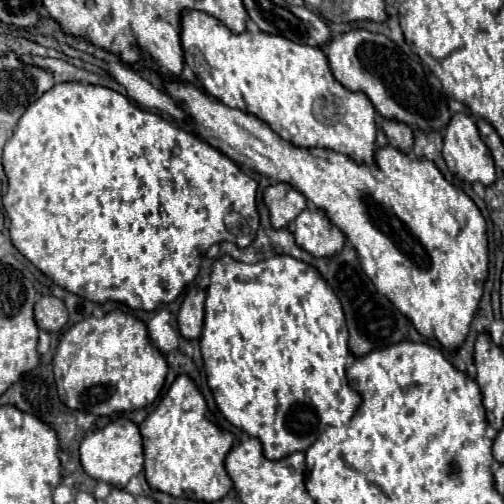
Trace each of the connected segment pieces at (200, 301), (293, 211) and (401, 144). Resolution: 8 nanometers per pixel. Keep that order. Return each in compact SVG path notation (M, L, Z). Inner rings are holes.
M198 286L190 288L180 312L178 312L178 330L186 340L194 340L202 332L202 322L204 322L204 300L206 292Z
M276 184L264 190L264 204L270 212L272 226L286 228L306 208L306 198L290 184Z
M384 120L382 124L386 136L388 136L388 144L396 150L400 150L402 154L410 154L412 146L414 146L414 136L412 136L412 128L402 124L402 122L394 122L394 120Z

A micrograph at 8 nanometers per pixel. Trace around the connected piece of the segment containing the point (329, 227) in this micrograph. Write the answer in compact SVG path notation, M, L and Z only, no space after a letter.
M304 210L294 220L296 244L316 258L334 256L342 250L344 234L326 218L322 210Z

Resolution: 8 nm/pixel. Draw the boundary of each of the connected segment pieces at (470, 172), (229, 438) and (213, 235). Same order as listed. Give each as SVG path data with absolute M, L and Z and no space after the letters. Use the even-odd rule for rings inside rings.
M466 114L452 116L444 138L444 160L452 174L462 182L492 186L496 182L496 166L492 154L482 142L476 124Z
M186 374L174 380L166 396L160 400L158 408L140 424L140 434L144 444L144 474L152 490L160 490L176 498L188 496L190 500L198 502L218 502L232 490L232 480L226 476L224 470L224 458L234 444L234 436L206 418L204 396Z
M64 82L56 84L48 92L44 92L32 106L26 108L22 118L16 124L14 136L4 146L2 154L2 166L8 178L8 192L2 198L4 210L10 218L10 238L12 244L18 248L18 252L28 258L42 274L46 274L54 284L60 288L78 294L82 298L88 298L98 304L106 302L120 302L126 304L132 310L154 310L160 304L170 304L178 298L178 294L188 286L198 270L204 254L212 244L220 244L224 240L234 242L240 248L246 248L254 238L258 230L258 210L256 210L256 188L258 182L250 178L248 174L240 172L234 160L230 160L220 150L212 148L208 142L204 142L198 136L192 136L164 118L142 110L140 106L132 104L126 96L104 88L104 86L92 86L86 82ZM230 212L240 214L240 222L236 222L232 228L226 224L226 216Z

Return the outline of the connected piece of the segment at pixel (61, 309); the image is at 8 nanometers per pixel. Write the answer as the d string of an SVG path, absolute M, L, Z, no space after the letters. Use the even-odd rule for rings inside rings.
M44 296L34 306L34 318L36 318L36 324L40 330L58 332L68 322L68 310L62 300L58 300L54 296Z

